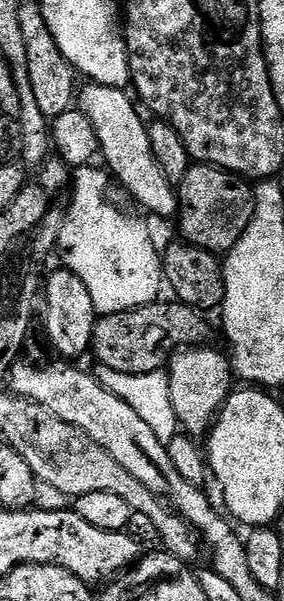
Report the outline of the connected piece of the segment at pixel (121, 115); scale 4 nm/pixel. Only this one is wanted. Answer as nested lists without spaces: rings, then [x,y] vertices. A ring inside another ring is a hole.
[[[90,82],[85,86],[89,87],[82,86],[79,91],[79,109],[84,115],[91,117],[91,125],[95,125],[101,145],[100,154],[103,159],[105,155],[109,162],[107,167],[112,178],[118,184],[121,182],[151,214],[176,216],[179,211],[178,192],[163,173],[159,161],[155,161],[149,128],[139,119],[134,96],[128,90],[108,87],[102,83]]]

